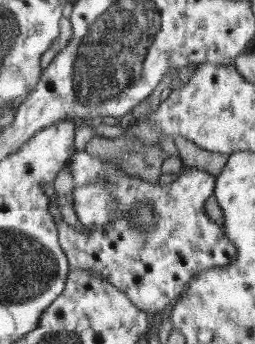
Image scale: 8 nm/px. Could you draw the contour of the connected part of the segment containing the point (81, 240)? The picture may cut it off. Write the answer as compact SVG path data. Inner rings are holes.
M77 150L68 164L71 167L75 183L73 191L79 186L88 183L96 184L98 180L106 181L109 179L109 191L120 201L116 213L114 213L114 219L105 227L95 229L95 231L77 232L69 223L61 222L58 224L60 242L68 255L71 270L91 270L95 275L99 274L105 281L121 288L121 291L129 296L129 299L138 309L153 314L161 314L171 301L176 300L177 303L181 299L180 295L184 293L195 274L200 274L200 271L220 268L235 261L235 257L237 257L236 244L227 239L223 226L215 223L205 209L206 202L216 190L217 176L197 168L187 167L183 168L183 172L174 182L167 185L153 185L153 183L144 182L137 176L125 175L113 164L93 158L93 155L88 155L84 150ZM139 201L151 203L157 214L158 221L152 232L137 232L129 224L129 213L131 213L131 209L135 209L135 205Z

